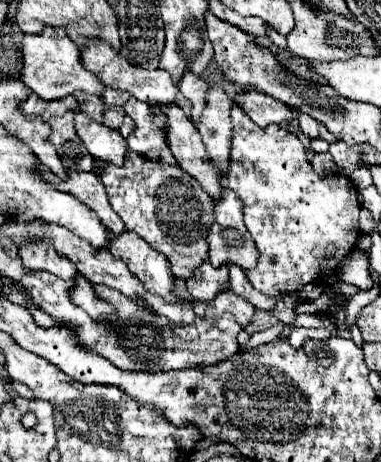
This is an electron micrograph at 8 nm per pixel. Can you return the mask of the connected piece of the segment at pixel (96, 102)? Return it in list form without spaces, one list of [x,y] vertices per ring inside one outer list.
[[[77,92],[75,98],[77,98],[77,102],[79,102],[79,110],[81,110],[81,112],[85,112],[85,114],[91,116],[93,120],[101,122],[103,110],[105,110],[101,96],[93,96],[93,94],[87,94],[87,92]]]

